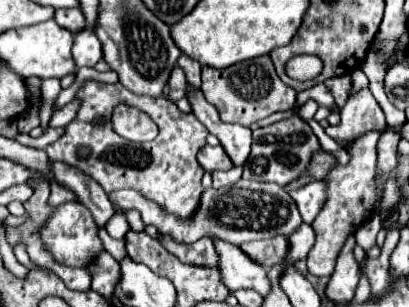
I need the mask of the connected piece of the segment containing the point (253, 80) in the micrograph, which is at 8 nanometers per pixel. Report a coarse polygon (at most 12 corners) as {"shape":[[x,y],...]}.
{"shape":[[269,55],[203,67],[201,89],[225,123],[249,127],[293,109],[297,93]]}

